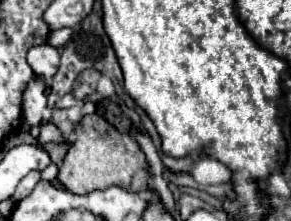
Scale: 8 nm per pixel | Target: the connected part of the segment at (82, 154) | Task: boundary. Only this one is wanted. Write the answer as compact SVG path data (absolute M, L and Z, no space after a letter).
M92 113L92 115L84 115L76 125L76 141L72 143L72 149L68 149L64 163L60 165L58 179L68 191L78 195L104 191L112 185L140 193L150 189L148 171L150 171L148 159L138 147L138 143L132 139L132 135L126 131L118 131L116 127L110 127L110 123L102 119L102 115Z

